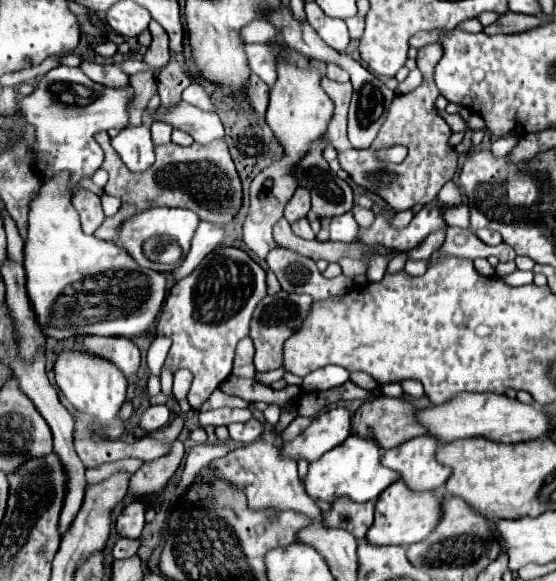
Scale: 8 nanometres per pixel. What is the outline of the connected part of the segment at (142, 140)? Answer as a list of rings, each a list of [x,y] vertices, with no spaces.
[[[127,126],[113,140],[113,148],[133,172],[141,172],[155,162],[149,126]]]

